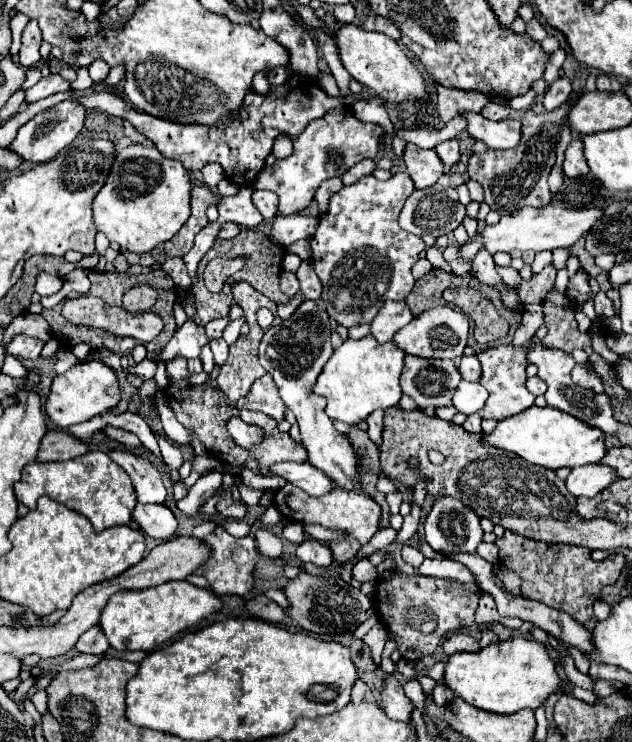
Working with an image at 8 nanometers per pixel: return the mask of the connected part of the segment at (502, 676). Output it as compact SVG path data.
M514 636L512 640L490 644L480 652L458 652L450 656L444 680L456 696L462 696L476 708L494 714L514 714L522 708L536 710L550 694L566 690L556 664L558 662L550 658L542 642L534 638Z

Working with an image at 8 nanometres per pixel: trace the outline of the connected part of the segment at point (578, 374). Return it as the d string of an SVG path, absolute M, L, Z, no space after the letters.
M574 364L574 368L572 368L572 382L576 386L580 386L580 388L594 390L596 394L602 392L602 378L594 370L588 370L584 364Z

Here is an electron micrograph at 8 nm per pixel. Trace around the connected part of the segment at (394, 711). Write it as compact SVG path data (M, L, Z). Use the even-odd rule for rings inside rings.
M394 676L386 678L386 684L384 684L384 690L382 690L380 702L386 706L386 714L388 714L392 720L412 722L412 710L414 710L416 706L404 696L402 684L400 684Z

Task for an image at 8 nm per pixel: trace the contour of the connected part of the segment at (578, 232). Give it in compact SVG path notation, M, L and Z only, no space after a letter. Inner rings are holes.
M542 206L542 208L522 208L518 214L508 214L502 216L496 226L486 226L482 236L470 238L468 244L460 248L462 256L472 260L476 252L484 246L490 254L494 252L510 252L510 250L556 250L556 248L568 248L578 238L586 236L594 224L604 216L604 208L570 209L561 206Z

